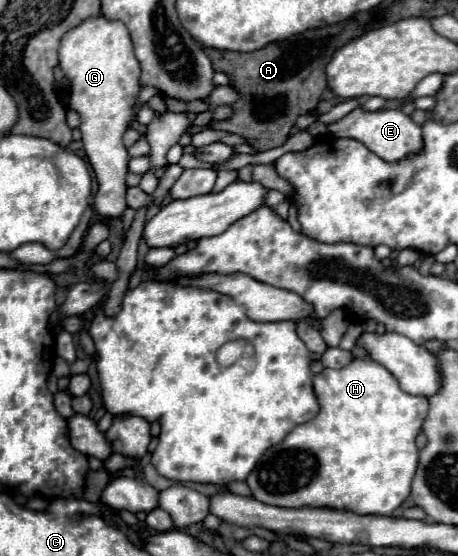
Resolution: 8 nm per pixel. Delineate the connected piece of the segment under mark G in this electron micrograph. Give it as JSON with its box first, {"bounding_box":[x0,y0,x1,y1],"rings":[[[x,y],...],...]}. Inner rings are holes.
{"bounding_box":[60,17,140,219],"rings":[[[104,17],[82,21],[62,39],[60,67],[72,85],[70,109],[78,111],[82,119],[84,151],[98,179],[98,193],[92,207],[104,219],[118,219],[128,207],[126,175],[130,157],[122,145],[122,135],[128,121],[134,119],[134,101],[140,91],[140,65],[134,57],[128,29],[122,21],[106,21]]]}

